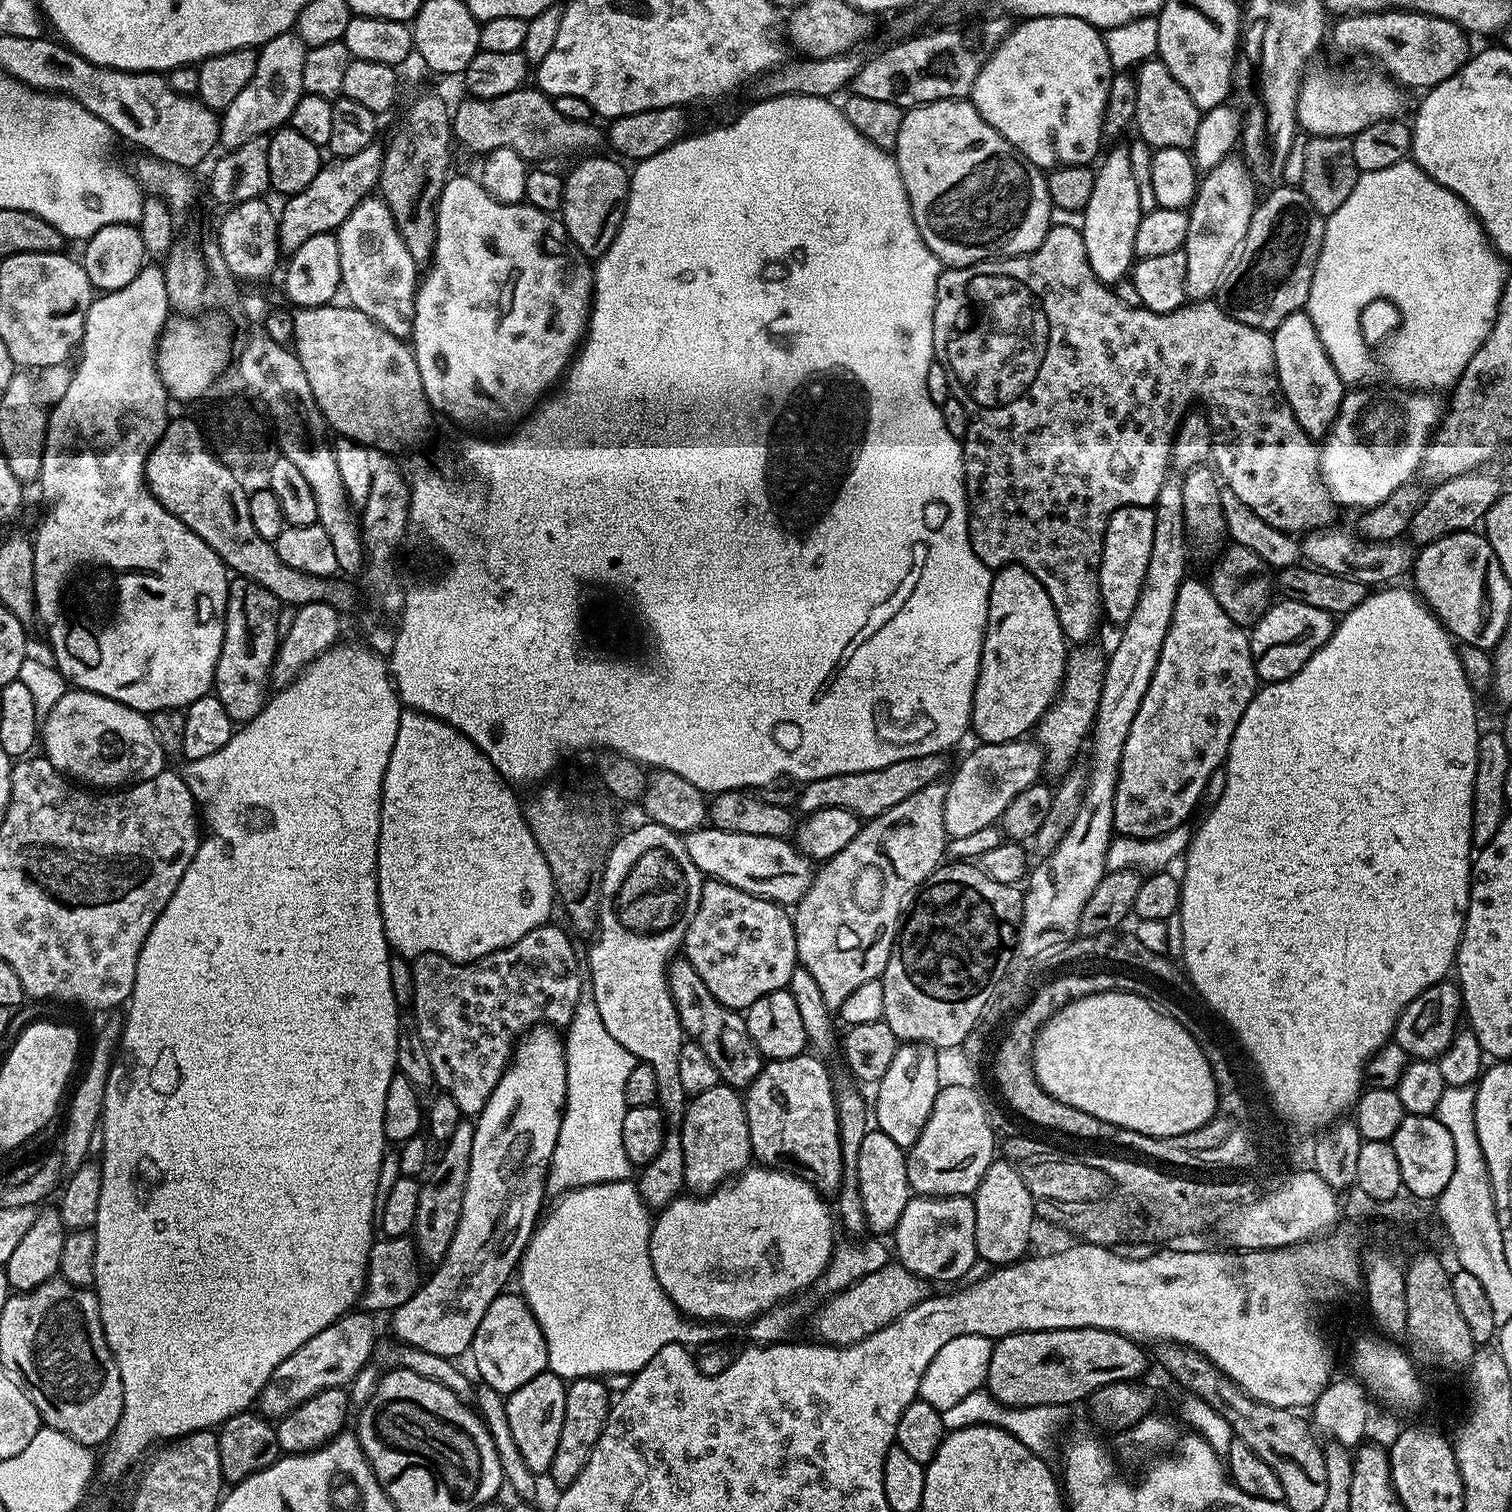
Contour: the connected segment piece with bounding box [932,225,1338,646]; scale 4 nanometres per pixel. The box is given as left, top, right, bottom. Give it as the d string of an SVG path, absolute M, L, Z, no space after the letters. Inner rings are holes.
M1052 225L1048 229L1046 238L1042 242L1042 246L1038 246L1038 250L1026 253L1025 256L1005 256L998 260L984 260L980 264L968 264L965 268L954 268L951 266L945 267L938 278L938 286L936 287L936 301L934 302L934 342L932 343L932 351L934 353L935 363L941 364L948 375L948 386L951 395L962 402L962 406L968 415L968 433L964 435L964 485L968 488L968 537L972 543L974 554L978 554L978 558L982 558L982 562L990 569L1003 568L1006 564L1021 564L1026 570L1030 570L1034 574L1034 578L1038 578L1038 582L1042 582L1042 586L1046 590L1046 594L1050 594L1050 598L1054 602L1054 610L1058 614L1058 622L1064 631L1065 641L1071 642L1076 646L1084 646L1089 643L1088 640L1096 632L1096 623L1102 620L1102 601L1100 599L1100 559L1102 558L1102 546L1104 545L1104 535L1106 534L1106 526L1110 514L1114 514L1114 510L1118 510L1122 506L1152 506L1156 504L1158 498L1158 490L1160 489L1160 481L1162 479L1162 471L1167 464L1170 464L1170 455L1172 452L1172 443L1176 435L1177 427L1182 419L1182 414L1189 411L1190 406L1195 400L1201 400L1203 411L1208 414L1210 422L1210 430L1212 431L1212 455L1211 459L1216 460L1214 463L1215 471L1218 473L1219 479L1222 481L1223 487L1234 490L1234 494L1238 494L1238 498L1242 502L1246 502L1246 506L1250 506L1250 510L1254 510L1254 514L1258 514L1258 518L1262 518L1262 522L1266 522L1270 526L1274 526L1283 532L1293 534L1307 534L1322 528L1327 528L1333 523L1332 520L1338 511L1337 505L1334 503L1331 496L1324 489L1324 484L1320 481L1320 453L1317 445L1314 443L1313 437L1306 434L1306 430L1302 430L1302 426L1298 426L1298 422L1294 418L1294 410L1290 410L1290 406L1286 402L1286 398L1280 389L1278 382L1278 374L1276 373L1276 359L1274 358L1274 342L1271 335L1264 332L1261 328L1254 326L1246 326L1246 322L1238 322L1230 313L1225 312L1219 304L1211 299L1201 300L1199 302L1185 303L1184 307L1176 308L1173 312L1152 312L1150 309L1143 306L1139 308L1131 308L1122 302L1121 299L1115 296L1113 289L1107 284L1101 283L1100 279L1094 274L1094 270L1090 270L1090 262L1086 258L1086 242L1084 241L1083 231L1074 229L1071 226Z

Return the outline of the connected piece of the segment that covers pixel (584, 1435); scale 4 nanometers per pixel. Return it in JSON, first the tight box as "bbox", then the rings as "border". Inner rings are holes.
{"bbox":[550,1378,610,1489],"border":[[[600,1378],[573,1380],[567,1385],[566,1418],[562,1422],[562,1434],[558,1438],[558,1450],[554,1450],[554,1462],[550,1479],[557,1484],[557,1489],[569,1488],[582,1474],[594,1446],[604,1429],[610,1407],[610,1393],[607,1383]]]}

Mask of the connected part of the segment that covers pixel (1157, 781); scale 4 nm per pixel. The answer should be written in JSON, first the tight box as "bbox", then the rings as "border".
{"bbox":[1112,578,1257,839],"border":[[[1185,578],[1182,586],[1178,586],[1178,598],[1174,598],[1174,614],[1170,618],[1170,630],[1166,630],[1166,642],[1162,642],[1162,654],[1158,654],[1154,678],[1150,678],[1146,698],[1142,698],[1134,722],[1130,722],[1130,734],[1126,734],[1112,818],[1113,829],[1119,835],[1140,839],[1161,836],[1187,821],[1185,819],[1199,802],[1208,779],[1216,771],[1217,775],[1227,761],[1234,730],[1246,706],[1250,706],[1257,687],[1249,633],[1218,606],[1203,579]]]}

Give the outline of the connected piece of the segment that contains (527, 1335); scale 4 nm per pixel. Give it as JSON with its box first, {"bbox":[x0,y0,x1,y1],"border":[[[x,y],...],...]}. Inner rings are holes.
{"bbox":[471,1290,546,1394],"border":[[[505,1290],[498,1298],[494,1298],[494,1302],[490,1302],[490,1310],[486,1310],[472,1339],[471,1356],[476,1363],[479,1379],[502,1394],[518,1390],[518,1386],[526,1386],[530,1378],[546,1371],[546,1340],[523,1296]]]}

